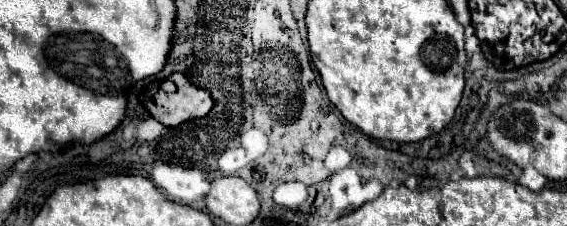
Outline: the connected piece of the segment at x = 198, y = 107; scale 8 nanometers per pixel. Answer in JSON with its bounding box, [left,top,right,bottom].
[143,73,213,127]

